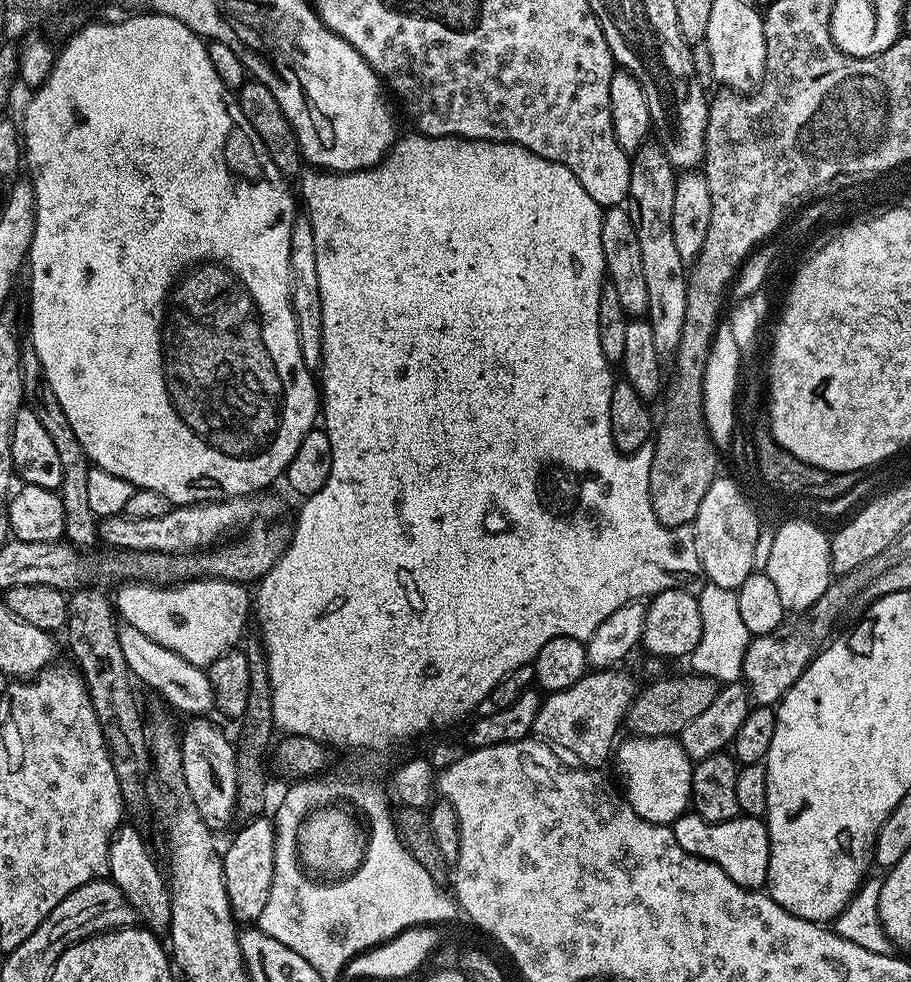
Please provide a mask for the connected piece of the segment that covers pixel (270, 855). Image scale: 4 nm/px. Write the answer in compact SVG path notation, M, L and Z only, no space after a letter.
M261 814L253 819L249 819L244 825L245 828L240 828L236 832L236 837L232 840L232 845L227 849L226 847L222 852L222 859L224 861L224 877L226 878L226 894L230 898L230 906L232 907L232 915L237 921L243 922L256 922L260 917L265 915L268 910L268 899L270 898L270 886L272 885L272 879L274 878L274 856L276 854L276 825L271 819L267 820L267 815Z

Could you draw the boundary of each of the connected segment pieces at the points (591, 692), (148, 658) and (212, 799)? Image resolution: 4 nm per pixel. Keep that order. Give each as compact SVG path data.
M592 670L581 678L578 682L574 682L574 686L566 686L566 690L558 690L557 692L545 695L543 697L540 709L538 710L538 718L534 729L535 735L546 739L552 736L552 740L560 740L562 744L568 744L566 750L569 757L579 760L579 763L585 768L603 769L605 764L600 761L600 756L611 757L614 752L614 745L617 743L618 735L616 731L622 728L628 715L628 707L636 698L638 691L638 683L628 672L620 672L624 670Z
M121 623L118 630L122 654L125 655L127 666L137 681L142 680L148 687L154 688L170 705L188 713L186 714L188 716L206 716L210 714L208 713L210 710L215 709L213 686L205 669L196 667L180 654L159 646L134 626Z
M192 718L188 722L188 733L180 736L180 749L182 750L182 788L188 791L191 807L198 810L202 822L213 830L224 828L228 819L234 816L236 807L236 791L238 790L238 776L236 770L236 751L233 741L224 737L224 732L216 724L211 724L208 718Z

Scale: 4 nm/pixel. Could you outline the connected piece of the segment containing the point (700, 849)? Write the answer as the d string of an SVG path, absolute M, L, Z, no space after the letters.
M685 814L679 816L670 827L682 850L686 850L691 856L714 862L722 870L726 870L726 874L730 874L730 878L734 878L738 886L760 890L767 885L770 838L767 823L761 817L741 814L732 820L712 824L701 816Z

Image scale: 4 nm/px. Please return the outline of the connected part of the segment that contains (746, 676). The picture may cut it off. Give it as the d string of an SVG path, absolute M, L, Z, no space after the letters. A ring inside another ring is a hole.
M888 552L878 554L870 558L862 566L858 566L847 576L836 576L831 581L828 589L807 610L785 619L770 634L751 637L746 650L743 670L743 683L747 685L749 697L757 705L775 706L780 699L788 693L790 686L798 682L798 678L804 673L804 668L812 661L818 649L829 639L832 627L836 619L847 608L855 592L863 593L872 583L873 576L882 574L890 563ZM824 640L824 641L823 641Z

